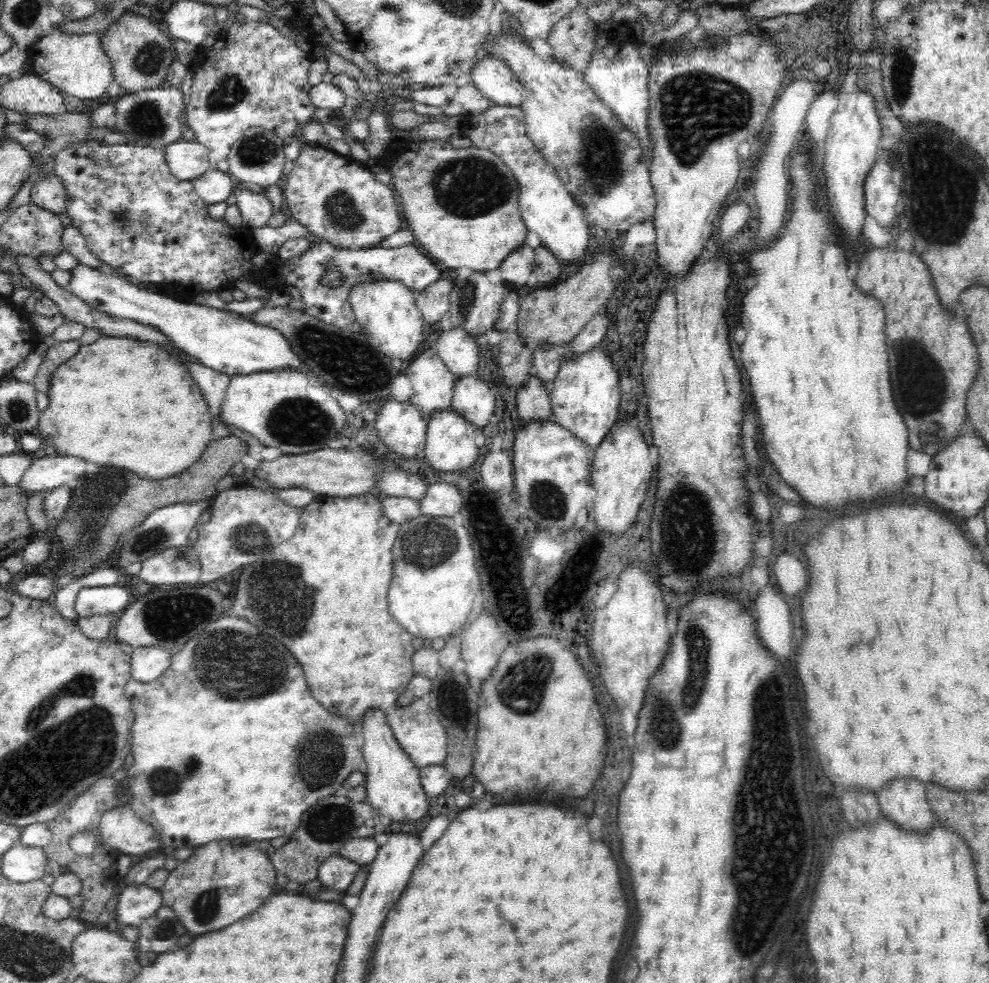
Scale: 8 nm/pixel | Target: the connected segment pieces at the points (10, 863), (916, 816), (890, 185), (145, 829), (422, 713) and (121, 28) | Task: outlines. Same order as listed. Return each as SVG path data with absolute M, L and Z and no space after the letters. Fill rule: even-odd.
M18 841L1 858L3 876L11 882L28 883L48 874L43 848L28 847Z
M896 780L888 786L882 787L877 796L882 814L888 814L892 823L902 827L905 831L924 832L933 826L932 812L926 804L926 794L924 786L918 780Z
M877 160L865 179L865 211L878 226L897 229L896 204L900 200L900 189L896 174L888 161Z
M127 802L106 811L99 830L107 847L118 849L122 854L142 856L162 847L157 830L137 818Z
M424 695L409 705L395 708L387 714L389 725L392 727L396 740L417 769L432 765L445 766L447 757L446 731L442 723L430 711L428 700L429 695Z
M141 10L120 14L99 39L112 63L113 81L118 82L126 93L161 87L168 66L176 60L173 41L152 24L146 12Z

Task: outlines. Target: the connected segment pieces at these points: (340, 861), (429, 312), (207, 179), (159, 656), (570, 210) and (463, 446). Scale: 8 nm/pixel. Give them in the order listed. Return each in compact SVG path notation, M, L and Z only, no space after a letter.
M334 853L319 866L318 880L326 891L345 892L359 871L359 864Z
M447 279L434 280L415 297L415 303L428 327L438 327L440 318L449 310L450 293L453 281Z
M209 168L202 176L193 180L193 187L205 204L218 204L228 198L234 182L229 173Z
M142 646L130 655L132 677L144 683L158 678L170 666L172 658L170 650L158 646Z
M490 104L480 114L462 115L460 134L472 141L472 146L491 150L512 171L520 189L517 200L520 216L527 230L540 236L540 242L558 258L576 262L586 254L588 223L579 203L566 190L555 169L541 156L525 129L525 114L521 107Z
M452 408L440 410L432 413L430 421L427 422L423 456L436 470L462 472L464 468L472 466L472 462L478 456L478 445L475 440L476 431L464 417L456 414Z

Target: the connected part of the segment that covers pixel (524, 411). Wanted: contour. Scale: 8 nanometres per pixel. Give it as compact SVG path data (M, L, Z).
M534 372L528 374L528 380L517 390L516 402L517 414L522 418L523 425L552 417L548 386Z

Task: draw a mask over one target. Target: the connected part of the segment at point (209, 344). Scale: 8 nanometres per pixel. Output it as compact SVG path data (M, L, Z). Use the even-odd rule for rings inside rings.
M76 264L69 270L68 291L86 303L92 310L100 311L110 317L134 321L150 326L167 336L176 349L199 360L205 367L229 377L275 370L278 368L302 368L298 356L290 350L284 336L268 326L258 326L236 316L232 311L216 310L209 306L182 304L182 300L173 295L154 292L146 286L137 284L128 278L108 274L99 268L85 264Z

